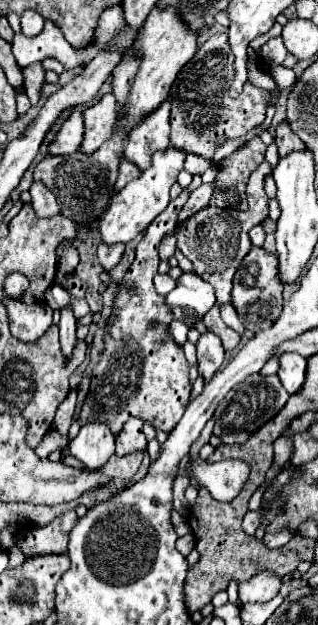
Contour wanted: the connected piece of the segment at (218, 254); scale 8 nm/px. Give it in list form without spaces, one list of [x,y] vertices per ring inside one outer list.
[[[266,160],[254,170],[254,188],[250,194],[250,210],[248,212],[238,212],[238,210],[228,210],[228,208],[222,210],[216,206],[206,206],[200,212],[196,212],[192,218],[180,222],[176,232],[174,232],[178,238],[178,248],[194,264],[194,270],[198,270],[198,276],[216,288],[216,304],[212,306],[210,312],[204,314],[202,320],[210,332],[214,332],[222,338],[222,344],[226,350],[234,350],[240,342],[240,336],[222,322],[220,306],[228,304],[232,300],[232,296],[230,296],[232,278],[234,278],[238,266],[242,264],[244,256],[252,248],[252,242],[248,238],[250,228],[268,216],[268,196],[264,194],[264,176],[268,172],[270,172],[270,164]]]

